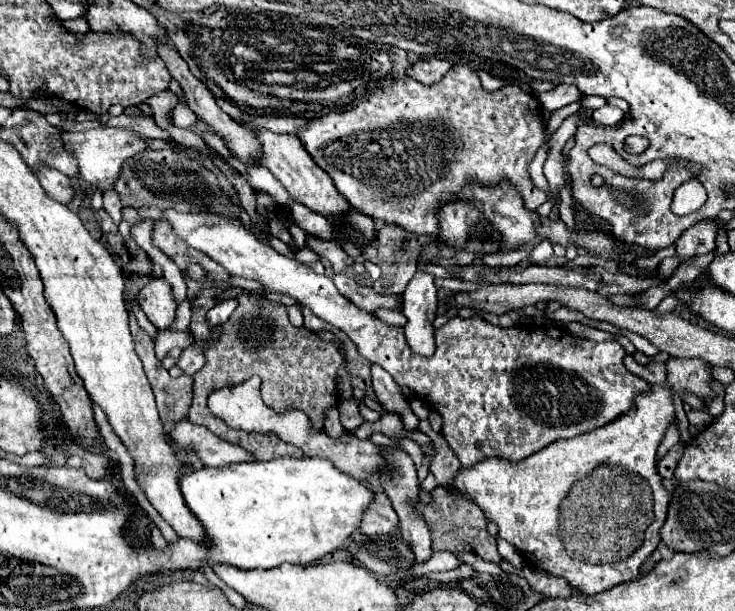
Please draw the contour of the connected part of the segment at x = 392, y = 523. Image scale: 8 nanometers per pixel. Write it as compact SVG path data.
M376 491L376 499L372 501L372 507L368 507L360 531L366 537L380 537L380 535L390 535L398 527L398 515L394 507L390 505L390 499L384 495L384 491Z

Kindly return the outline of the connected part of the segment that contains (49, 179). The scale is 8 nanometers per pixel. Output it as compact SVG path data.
M36 167L36 177L42 185L42 189L60 203L68 203L68 199L72 199L72 187L70 181L64 173L56 171L54 167Z

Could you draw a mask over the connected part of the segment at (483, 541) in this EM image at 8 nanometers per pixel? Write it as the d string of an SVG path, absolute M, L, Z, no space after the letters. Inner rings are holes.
M436 487L432 491L432 499L434 501L430 505L418 503L418 507L420 507L420 511L424 511L424 519L428 519L434 549L444 549L444 551L452 551L452 553L454 553L454 549L456 551L474 551L484 561L492 561L492 563L500 561L500 555L496 551L496 539L486 533L486 517L482 513L482 509L470 497L462 495L456 489Z

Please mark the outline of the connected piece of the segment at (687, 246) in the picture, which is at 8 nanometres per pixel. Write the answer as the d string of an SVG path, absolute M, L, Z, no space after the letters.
M702 221L686 229L676 241L676 257L680 259L680 263L692 261L694 255L710 253L716 247L714 245L716 233L718 233L718 227L712 221Z

